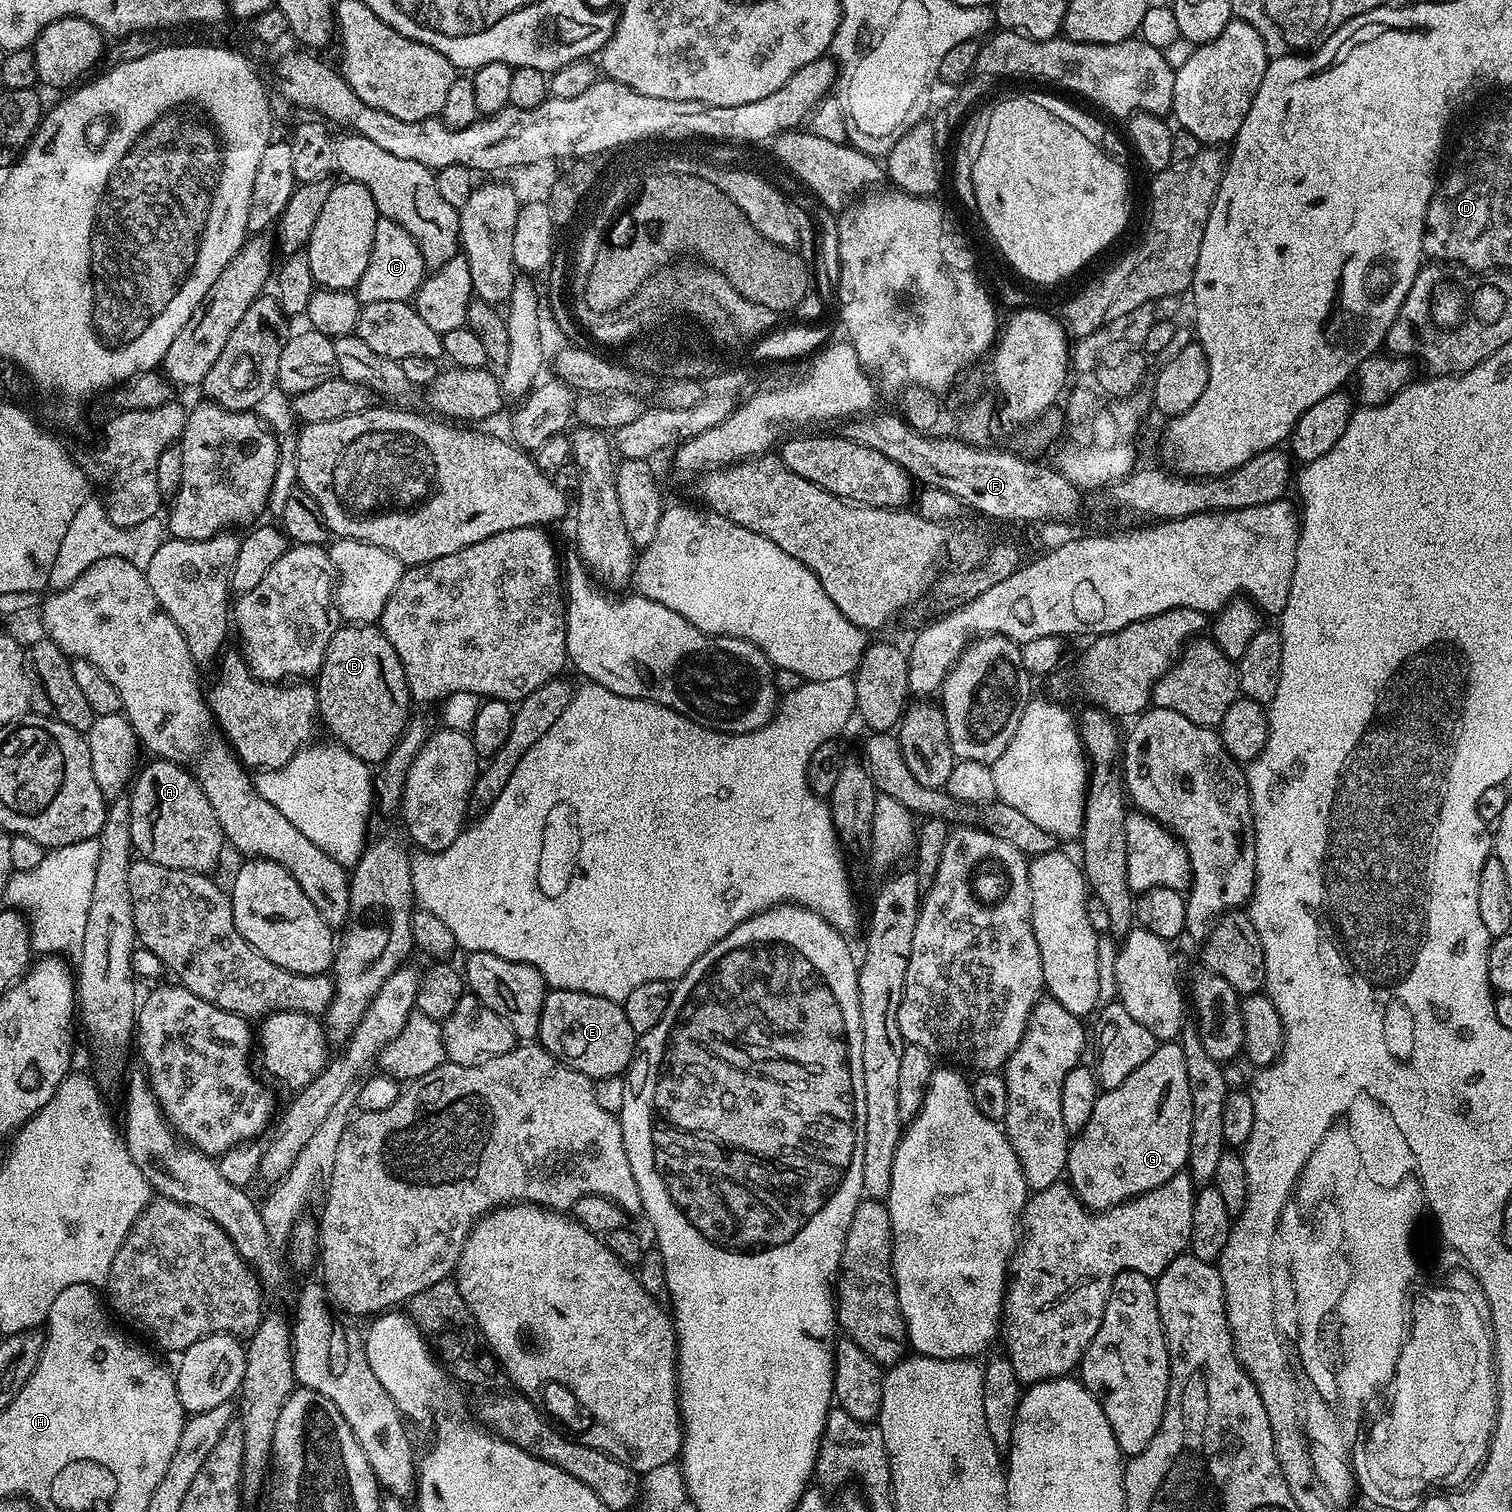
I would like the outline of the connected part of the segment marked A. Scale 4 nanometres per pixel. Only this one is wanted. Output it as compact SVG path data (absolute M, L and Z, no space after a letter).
M152 758L149 761L140 773L135 773L130 788L133 849L143 859L158 866L211 873L211 868L220 860L220 851L226 848L226 841L204 787L189 769L175 764L173 760Z

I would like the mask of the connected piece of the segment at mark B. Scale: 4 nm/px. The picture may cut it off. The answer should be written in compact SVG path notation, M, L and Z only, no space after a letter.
M349 623L337 627L314 687L316 711L323 727L332 731L331 739L369 766L383 764L408 725L410 697L402 662L379 627Z

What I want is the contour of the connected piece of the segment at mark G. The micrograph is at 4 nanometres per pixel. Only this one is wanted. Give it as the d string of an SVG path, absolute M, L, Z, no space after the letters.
M1164 1042L1122 1082L1122 1086L1105 1088L1094 1102L1090 1122L1075 1133L1068 1146L1067 1183L1085 1208L1093 1212L1105 1212L1107 1208L1119 1208L1133 1196L1141 1196L1170 1182L1174 1174L1185 1171L1190 1154L1190 1126L1194 1110L1190 1102L1190 1078L1186 1074L1184 1046L1180 1042Z

